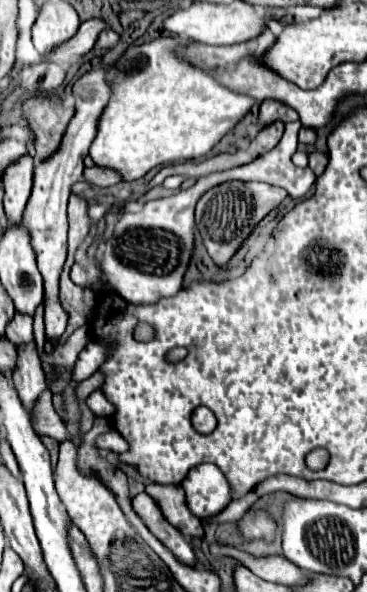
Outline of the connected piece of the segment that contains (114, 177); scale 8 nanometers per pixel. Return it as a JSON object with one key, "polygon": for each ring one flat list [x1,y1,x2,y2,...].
{"polygon":[[86,168,84,170,84,180,88,180,94,186,114,186,122,182,122,176,114,168]]}

